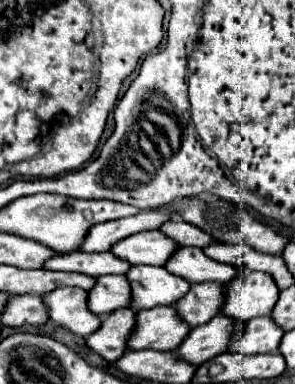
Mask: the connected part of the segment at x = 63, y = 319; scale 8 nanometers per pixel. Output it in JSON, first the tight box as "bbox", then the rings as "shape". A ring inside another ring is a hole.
{"bbox":[43,287,99,337],"shape":[[[59,287],[43,295],[43,303],[49,313],[49,321],[87,337],[99,327],[99,317],[89,313],[85,305],[85,291],[77,287]]]}

